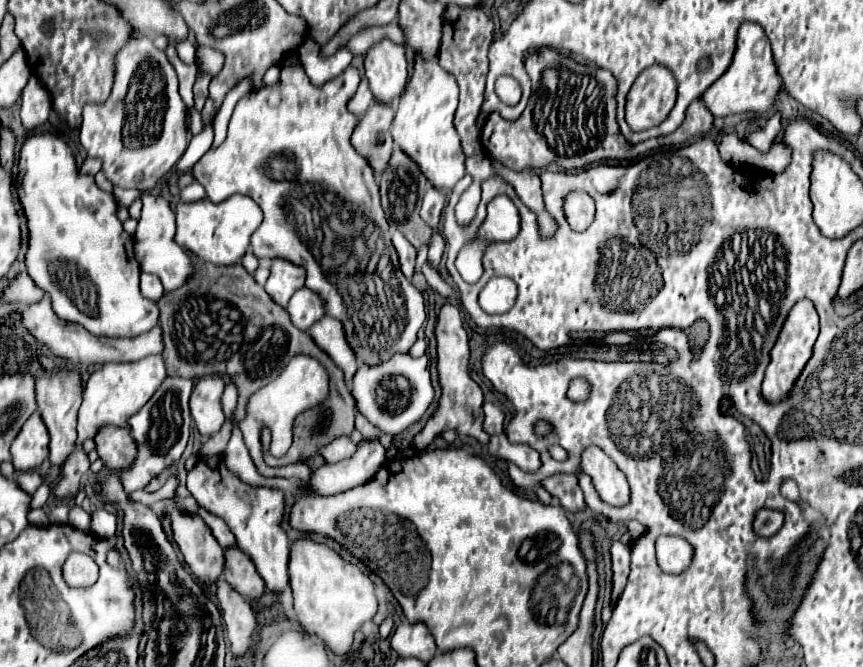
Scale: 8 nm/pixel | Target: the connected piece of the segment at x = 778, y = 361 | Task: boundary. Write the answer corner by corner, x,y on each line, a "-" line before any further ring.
802,299
788,313
788,317
782,325
782,331
770,351
770,363
766,367
764,381
762,381
762,395
766,397
766,401
778,403
792,389
796,377
800,375
802,367
806,365
806,361
812,355
812,345
814,345
816,337
818,337
818,313
808,299

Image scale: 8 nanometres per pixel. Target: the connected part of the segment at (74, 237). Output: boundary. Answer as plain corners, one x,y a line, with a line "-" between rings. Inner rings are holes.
28,135
20,151
18,169
18,197
30,227
26,267
34,283
52,297
54,313
66,321
80,323
97,337
130,338
150,331
158,323
158,307
140,293
140,267
134,259
134,241
116,219
114,195
98,189
92,177
80,175
70,147
54,135

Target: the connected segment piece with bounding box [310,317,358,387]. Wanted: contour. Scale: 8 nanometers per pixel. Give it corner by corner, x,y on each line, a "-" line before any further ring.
324,317
322,321
318,321
318,323
314,323
310,327
310,337
344,371
344,381
350,387
352,377
354,377
354,373
358,369
358,361
356,361
352,349
348,347
348,343
344,339
342,323
338,319

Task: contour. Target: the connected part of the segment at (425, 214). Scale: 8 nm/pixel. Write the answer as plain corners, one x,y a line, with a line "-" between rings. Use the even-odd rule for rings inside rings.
428,187
422,201
422,219
429,227
438,227
446,202
444,191
438,191
438,187

